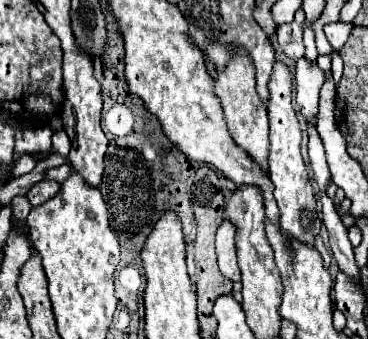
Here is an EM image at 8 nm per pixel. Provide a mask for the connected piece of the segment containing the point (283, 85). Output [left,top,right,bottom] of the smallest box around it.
[268,63,320,241]

